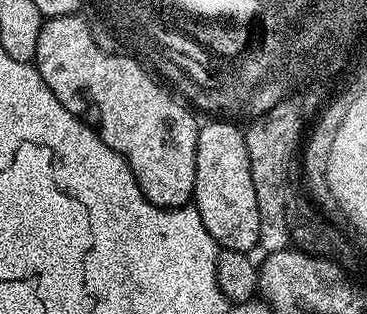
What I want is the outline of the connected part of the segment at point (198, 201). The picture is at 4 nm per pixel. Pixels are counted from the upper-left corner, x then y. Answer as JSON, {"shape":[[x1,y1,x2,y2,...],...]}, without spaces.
{"shape":[[209,121,197,131,197,158,195,159,195,187,192,204,203,223,206,234,215,239,222,250,248,254,259,246,259,206,255,201,254,184,251,175,255,172,249,162,249,148,245,142,244,132,236,129,229,121]]}

